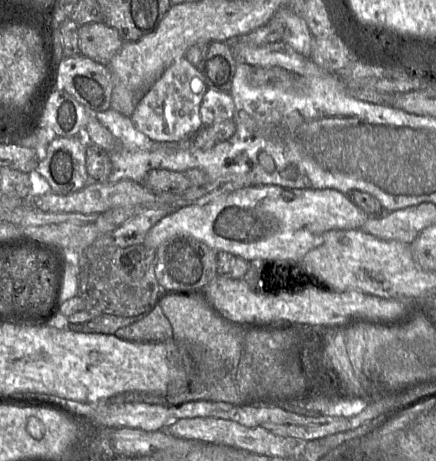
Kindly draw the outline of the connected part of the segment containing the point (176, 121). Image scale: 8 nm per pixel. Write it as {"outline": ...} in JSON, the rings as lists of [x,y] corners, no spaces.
{"outline":[[[182,57],[173,62],[142,97],[131,119],[135,127],[155,143],[181,143],[204,126],[200,105],[207,90],[197,68]]]}

